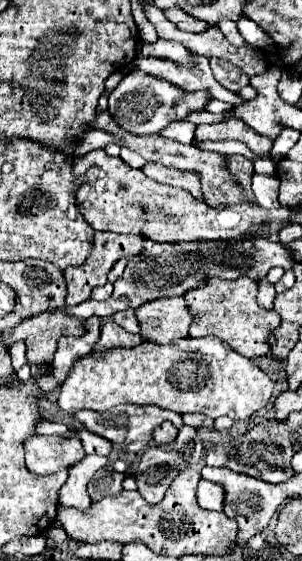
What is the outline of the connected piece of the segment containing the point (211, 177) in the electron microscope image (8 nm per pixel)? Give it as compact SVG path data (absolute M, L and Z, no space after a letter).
M108 112L98 114L98 118L92 122L92 126L94 128L100 128L100 130L106 130L106 132L118 136L118 138L122 138L126 148L136 150L148 162L158 162L162 166L172 166L172 168L178 168L178 170L196 170L196 174L200 174L202 196L204 196L204 202L208 206L230 206L230 204L240 204L244 200L244 188L240 188L238 182L236 182L236 178L232 178L232 172L228 170L228 162L226 162L226 156L224 154L206 152L206 150L200 150L194 144L184 146L180 142L172 142L168 138L162 138L160 134L150 134L150 136L134 136L134 134L128 134L126 130L122 130L112 120L112 116Z

